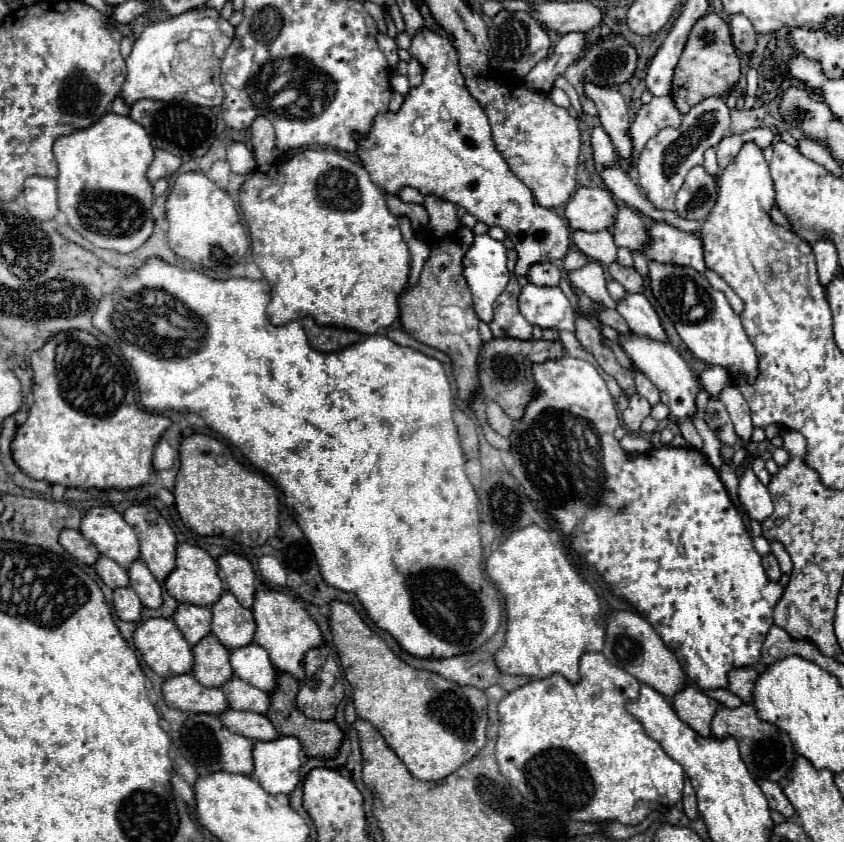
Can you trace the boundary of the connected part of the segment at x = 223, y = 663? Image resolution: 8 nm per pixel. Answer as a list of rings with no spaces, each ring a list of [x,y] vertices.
[[[205,635],[193,645],[193,677],[205,687],[221,687],[233,677],[229,651],[215,639],[215,635]]]

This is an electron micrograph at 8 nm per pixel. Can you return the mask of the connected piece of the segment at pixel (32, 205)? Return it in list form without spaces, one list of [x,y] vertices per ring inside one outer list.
[[[29,177],[25,181],[25,203],[33,219],[49,221],[57,215],[57,181],[47,177]]]

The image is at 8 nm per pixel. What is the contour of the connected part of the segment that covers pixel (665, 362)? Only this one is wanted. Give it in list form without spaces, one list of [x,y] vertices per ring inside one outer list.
[[[619,335],[619,339],[621,339],[623,347],[625,347],[625,353],[635,363],[635,367],[643,375],[647,375],[651,379],[651,383],[659,389],[661,401],[669,407],[670,416],[681,421],[693,419],[695,413],[697,413],[695,399],[699,395],[699,383],[697,383],[697,375],[679,357],[679,353],[669,343],[655,343],[653,339],[639,337],[639,335],[629,335],[629,337]]]

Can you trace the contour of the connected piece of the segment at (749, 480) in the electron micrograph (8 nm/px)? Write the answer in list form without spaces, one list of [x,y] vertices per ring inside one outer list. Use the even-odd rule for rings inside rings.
[[[747,469],[743,473],[743,477],[739,479],[739,499],[745,505],[751,519],[763,523],[765,519],[771,517],[773,499],[769,495],[767,487],[763,483],[759,483],[759,479],[755,477],[755,473],[751,469]]]

